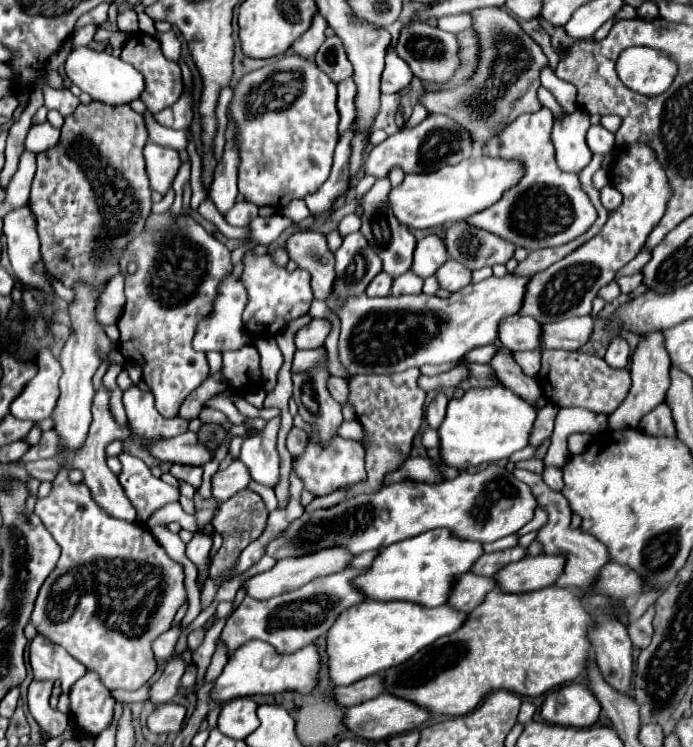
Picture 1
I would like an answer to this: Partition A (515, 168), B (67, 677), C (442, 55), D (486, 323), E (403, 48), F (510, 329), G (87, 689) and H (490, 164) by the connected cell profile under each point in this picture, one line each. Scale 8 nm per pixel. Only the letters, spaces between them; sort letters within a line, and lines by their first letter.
A H
B
C E
D
F
G

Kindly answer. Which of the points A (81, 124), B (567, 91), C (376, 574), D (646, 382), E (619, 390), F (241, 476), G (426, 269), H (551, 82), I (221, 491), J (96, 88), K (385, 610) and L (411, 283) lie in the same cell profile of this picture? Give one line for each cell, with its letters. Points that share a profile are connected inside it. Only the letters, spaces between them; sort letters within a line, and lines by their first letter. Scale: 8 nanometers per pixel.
A
B H
C
D
E
F I
G
J
K
L

